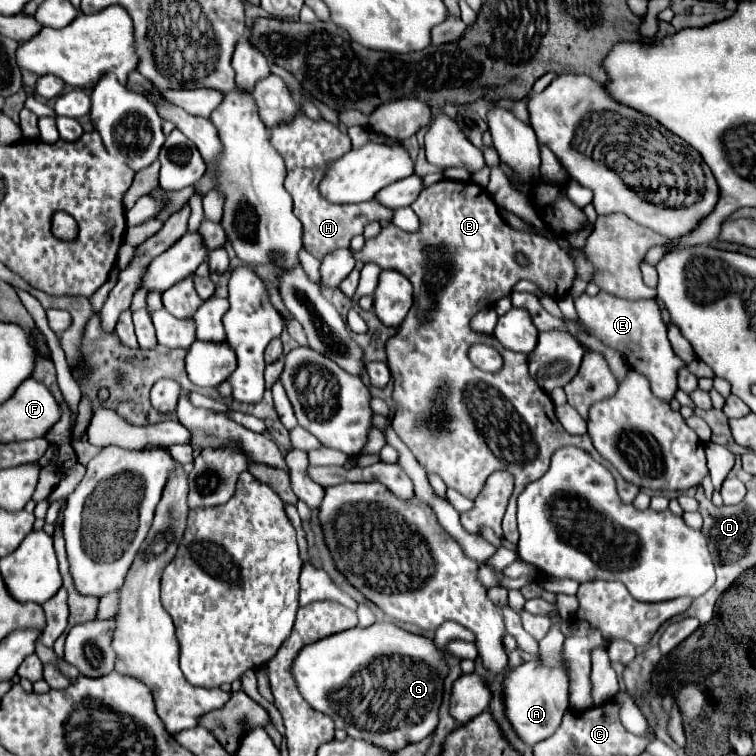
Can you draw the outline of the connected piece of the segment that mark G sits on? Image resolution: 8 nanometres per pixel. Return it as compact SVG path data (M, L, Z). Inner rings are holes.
M374 623L372 627L354 627L354 629L348 629L348 631L342 631L338 635L332 635L332 637L326 637L326 639L320 639L316 643L310 643L306 645L298 659L294 661L294 667L292 667L294 675L296 675L296 681L298 681L298 689L302 693L302 697L318 711L334 717L334 723L336 723L336 729L344 729L350 737L358 737L358 739L370 739L372 743L380 745L380 747L386 747L386 749L402 749L406 747L408 743L414 743L414 741L422 741L430 731L436 729L438 725L438 709L442 705L442 695L444 695L444 679L448 677L450 673L450 667L444 659L444 651L440 647L436 647L436 643L432 639L426 639L422 635L414 635L414 633L408 633L400 627L396 627L394 623Z

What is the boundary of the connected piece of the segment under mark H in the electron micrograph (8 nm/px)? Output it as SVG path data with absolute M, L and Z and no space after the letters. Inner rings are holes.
M298 111L290 121L272 127L270 141L286 163L284 185L294 201L294 215L302 223L304 245L308 245L310 255L324 259L324 255L328 255L334 249L350 247L350 239L354 235L362 235L362 229L366 223L380 221L380 219L386 219L386 221L392 219L394 211L388 209L386 205L378 203L376 199L366 201L362 205L336 205L330 201L324 201L324 197L320 195L318 185L320 185L322 177L326 175L328 163L340 159L344 153L348 153L352 149L350 137L346 133L342 133L336 125L332 125L324 119L318 119L318 121L308 119L304 113Z

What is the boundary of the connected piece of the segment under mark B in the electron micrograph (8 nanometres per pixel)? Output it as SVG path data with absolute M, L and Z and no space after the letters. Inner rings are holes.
M442 179L442 181L438 181L438 183L430 185L430 187L426 187L426 189L420 193L420 197L414 201L412 209L414 209L414 213L420 217L420 231L418 231L418 233L406 233L406 231L398 229L394 223L390 223L390 225L382 227L382 231L380 231L376 237L368 239L362 251L356 251L356 253L354 253L354 259L356 259L356 261L362 261L362 263L376 263L380 269L394 269L394 271L402 273L404 277L408 277L408 281L414 285L414 307L410 309L406 321L402 323L400 333L396 333L396 335L388 341L388 347L386 347L386 349L388 349L388 367L390 367L392 377L394 377L394 405L396 405L396 415L394 415L394 425L392 425L392 427L394 427L396 435L410 447L410 451L414 453L414 457L418 459L418 463L420 463L426 471L438 473L438 475L444 479L444 483L446 483L448 487L460 491L464 497L468 497L470 500L475 500L476 495L484 489L486 479L492 475L492 471L508 471L508 473L512 473L512 477L514 477L514 491L512 491L512 495L508 501L508 507L506 507L506 513L504 513L504 519L502 519L502 531L504 531L504 537L506 537L510 543L516 545L516 541L518 541L516 497L524 491L524 487L526 487L528 483L540 479L540 477L548 471L548 467L550 467L550 457L554 455L554 451L560 449L560 447L566 447L566 445L576 445L576 447L582 447L584 451L588 451L588 453L590 453L594 459L598 459L600 463L602 463L602 457L600 457L600 453L594 449L594 445L592 445L592 441L590 441L588 435L570 435L570 433L560 425L560 421L558 421L556 415L554 415L554 403L550 401L550 395L548 395L546 391L542 391L542 389L538 387L538 383L536 383L536 381L530 377L530 373L528 373L528 355L524 355L524 353L514 353L514 351L504 349L492 335L478 335L478 333L474 333L474 331L470 329L470 319L472 319L472 315L476 315L478 311L482 311L482 309L494 305L498 299L508 297L508 295L512 293L512 287L514 287L518 281L522 281L522 279L528 279L528 281L532 281L532 283L538 283L540 289L542 289L546 295L550 295L550 297L554 297L554 295L556 295L556 297L562 297L562 295L566 295L566 293L570 291L570 287L572 287L572 283L574 283L574 277L576 277L576 269L574 269L574 263L572 263L572 259L568 257L568 253L566 253L564 249L560 249L554 241L544 239L544 237L534 235L534 233L528 233L528 231L516 231L516 229L512 229L512 227L500 217L500 211L498 211L498 207L496 207L496 203L488 197L488 193L486 193L482 187L478 187L478 185L470 183L470 181L448 181L448 179ZM518 253L522 253L522 255L528 259L528 265L520 265L520 263L516 261L516 255L518 255ZM474 343L492 345L492 347L502 355L504 367L502 367L500 371L496 371L496 373L488 373L488 371L476 369L474 363L468 359L468 349L470 349L470 345L474 345ZM438 405L442 407L442 413L444 413L446 421L432 421L434 409L436 409Z

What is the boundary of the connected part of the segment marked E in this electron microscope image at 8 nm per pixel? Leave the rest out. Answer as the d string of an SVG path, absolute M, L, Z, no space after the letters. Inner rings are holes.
M600 291L596 297L590 297L586 293L574 297L574 307L576 307L578 319L592 331L594 337L614 347L616 351L620 351L634 371L650 379L650 387L656 397L664 401L672 401L678 389L676 375L678 375L678 369L684 367L684 363L672 351L672 345L666 337L666 325L662 321L656 299L628 301L628 299L614 297L606 291Z

